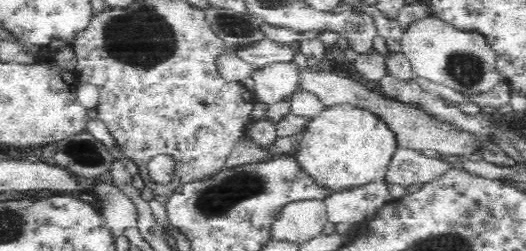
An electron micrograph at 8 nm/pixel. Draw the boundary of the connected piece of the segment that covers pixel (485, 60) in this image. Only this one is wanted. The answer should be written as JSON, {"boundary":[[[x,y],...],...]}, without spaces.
{"boundary":[[[437,16],[414,21],[401,37],[401,52],[408,58],[413,74],[456,89],[467,98],[494,89],[501,75],[497,68],[500,58],[485,35],[474,30],[460,30]]]}

